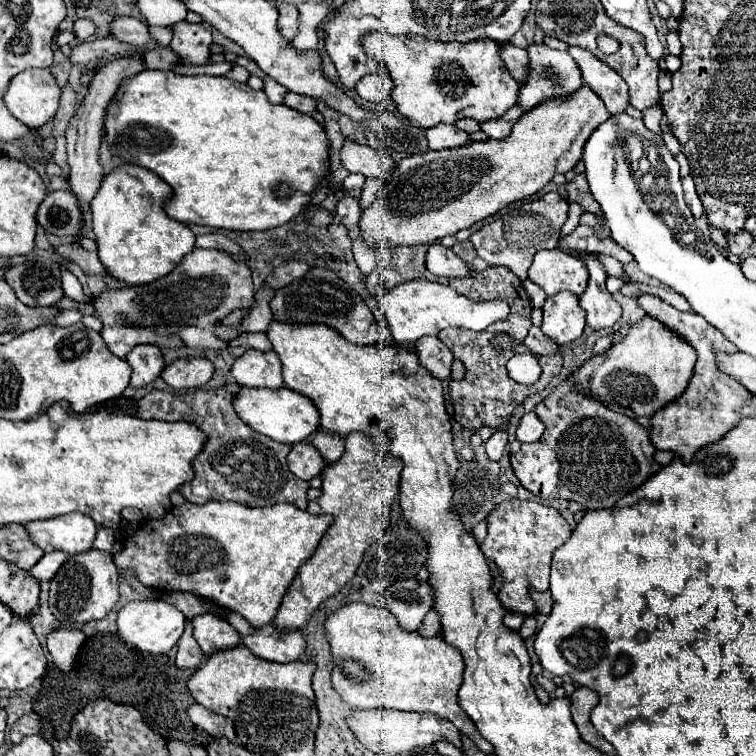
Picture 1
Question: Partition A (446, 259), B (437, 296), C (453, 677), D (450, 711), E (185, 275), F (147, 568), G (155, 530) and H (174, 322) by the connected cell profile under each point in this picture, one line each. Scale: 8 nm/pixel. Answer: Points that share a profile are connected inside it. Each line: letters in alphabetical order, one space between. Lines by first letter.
A
B
C D
E H
F G

